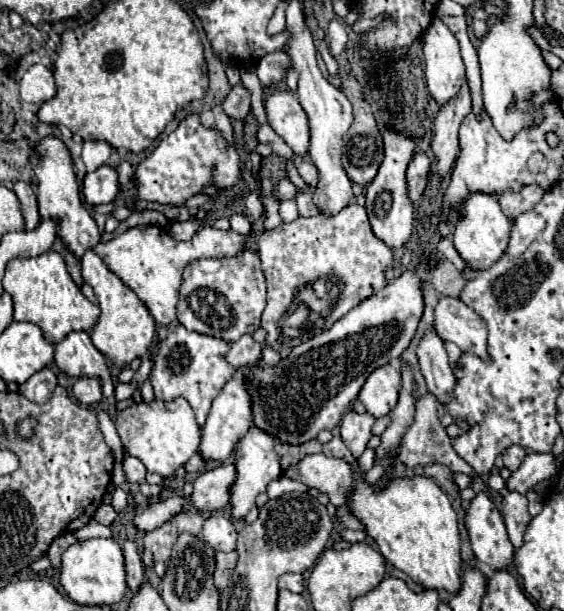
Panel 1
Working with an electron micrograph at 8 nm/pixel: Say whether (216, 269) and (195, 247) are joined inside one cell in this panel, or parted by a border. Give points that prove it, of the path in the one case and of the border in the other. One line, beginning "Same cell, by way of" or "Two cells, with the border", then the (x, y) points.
Two cells, with the border (176, 323), (179, 291), (186, 266), (190, 262), (202, 258), (229, 258), (236, 256), (236, 254), (243, 250)

